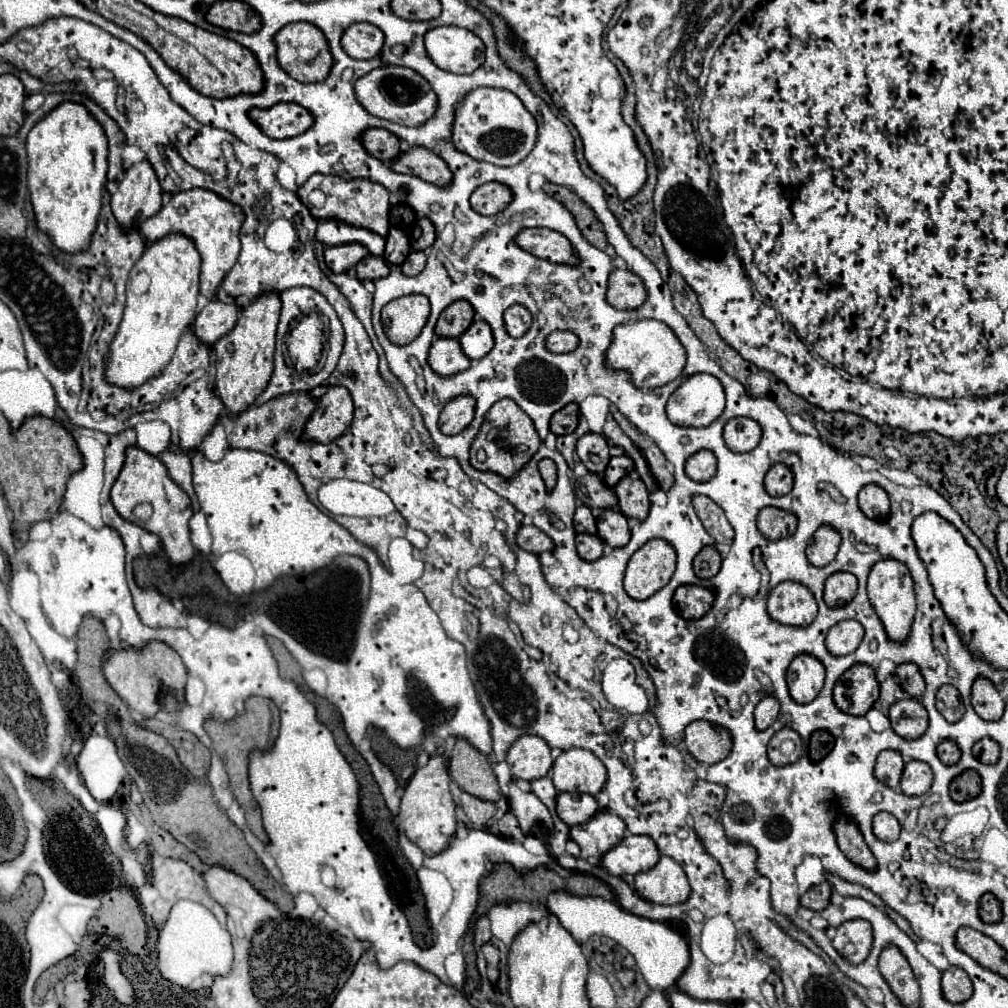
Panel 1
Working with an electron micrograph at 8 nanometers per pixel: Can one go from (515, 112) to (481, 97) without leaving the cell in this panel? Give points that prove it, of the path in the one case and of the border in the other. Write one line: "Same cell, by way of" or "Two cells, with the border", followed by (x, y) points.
Same cell, by way of (482, 92)

